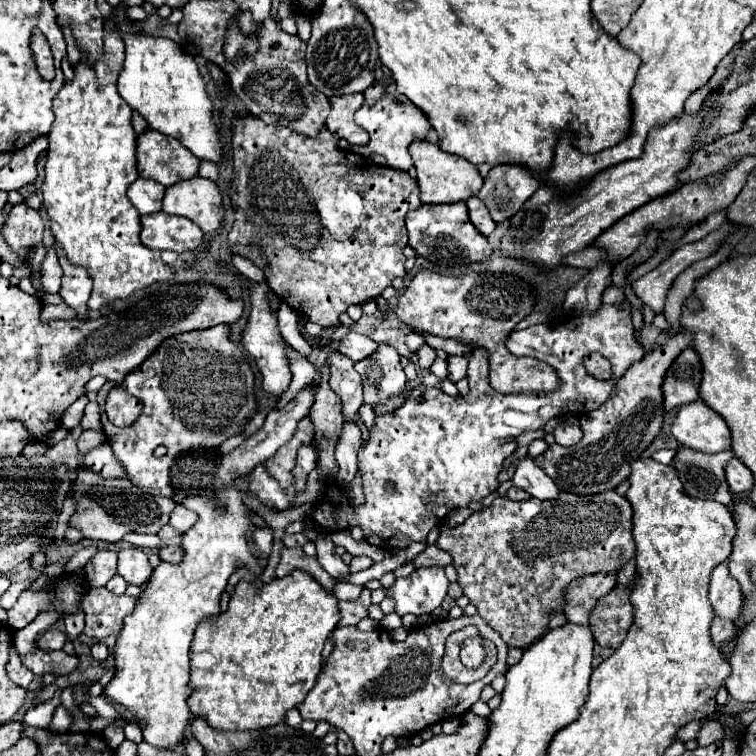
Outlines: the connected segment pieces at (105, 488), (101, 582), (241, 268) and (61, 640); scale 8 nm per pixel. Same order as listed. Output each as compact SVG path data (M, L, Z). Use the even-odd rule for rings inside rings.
M78 469L78 477L72 483L72 497L78 509L70 517L68 525L76 527L84 537L100 541L120 541L128 533L158 535L176 507L176 503L168 497L138 491L138 487L134 487L128 479L102 479L88 469Z
M98 551L84 567L86 581L90 587L104 587L108 579L116 575L118 555L114 551Z
M232 254L232 256L232 264L240 274L250 279L251 281L256 281L256 283L265 281L265 275L263 271L253 262L239 256L238 254Z
M48 629L44 637L38 639L40 649L62 649L66 643L66 635L58 629Z

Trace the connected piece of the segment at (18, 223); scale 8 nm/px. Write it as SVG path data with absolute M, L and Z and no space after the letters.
M24 203L14 205L6 217L6 223L2 225L4 241L14 251L42 243L42 233L44 233L44 221L40 219L36 209L30 209Z

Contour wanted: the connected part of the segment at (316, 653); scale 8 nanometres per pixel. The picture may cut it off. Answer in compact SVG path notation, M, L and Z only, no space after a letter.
M292 571L288 577L274 579L256 589L240 581L230 597L228 611L212 621L202 619L190 647L192 673L188 707L194 717L204 717L216 731L256 731L284 723L286 713L298 707L314 687L322 669L322 647L326 637L338 625L338 599L328 593L304 571Z

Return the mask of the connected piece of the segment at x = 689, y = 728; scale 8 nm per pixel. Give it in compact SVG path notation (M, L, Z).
M700 719L700 721L692 721L692 723L688 723L686 727L682 727L682 729L678 731L678 739L680 739L680 741L696 739L696 737L698 737L698 731L702 729L704 723L706 723L706 719Z

